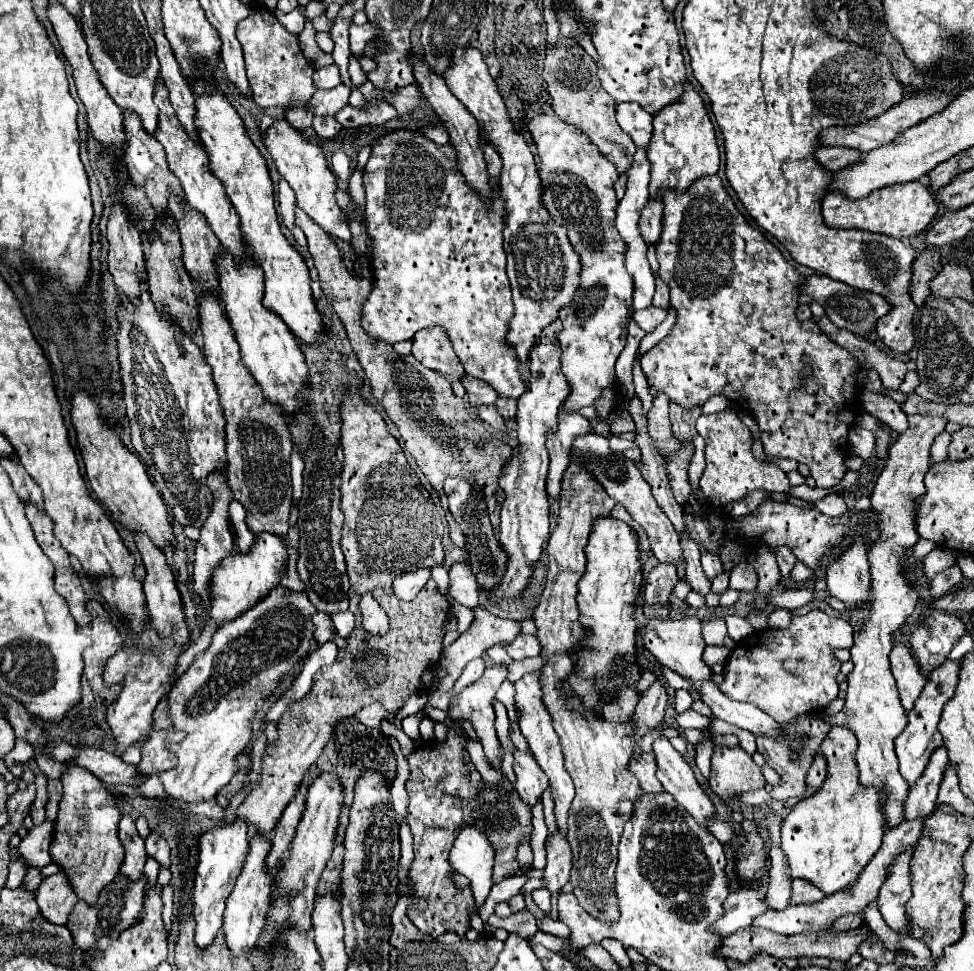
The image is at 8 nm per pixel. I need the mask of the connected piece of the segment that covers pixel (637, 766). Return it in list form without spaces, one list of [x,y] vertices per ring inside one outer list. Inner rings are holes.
[[[653,752],[643,754],[639,760],[631,760],[629,762],[629,770],[637,776],[637,780],[641,782],[641,788],[645,792],[651,792],[651,794],[665,792],[663,786],[661,786],[661,782],[655,776],[655,772],[657,772],[657,760],[655,760]]]

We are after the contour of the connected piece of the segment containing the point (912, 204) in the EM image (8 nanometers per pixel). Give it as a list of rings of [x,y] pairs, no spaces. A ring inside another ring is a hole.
[[[907,182],[907,184],[897,184],[893,188],[881,188],[875,190],[871,196],[855,202],[847,200],[839,192],[827,194],[823,198],[823,218],[827,226],[857,228],[857,230],[867,230],[875,234],[893,236],[893,238],[911,238],[921,234],[933,222],[935,214],[937,214],[935,196],[921,182]]]

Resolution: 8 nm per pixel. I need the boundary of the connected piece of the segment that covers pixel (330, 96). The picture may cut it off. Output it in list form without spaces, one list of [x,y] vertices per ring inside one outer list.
[[[343,84],[333,88],[333,90],[318,89],[315,96],[311,98],[309,108],[317,116],[333,116],[339,108],[347,106],[347,98],[349,98],[350,94],[349,86],[343,86]]]

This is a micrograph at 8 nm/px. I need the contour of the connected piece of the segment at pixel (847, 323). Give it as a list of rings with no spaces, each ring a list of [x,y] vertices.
[[[811,276],[809,280],[805,280],[805,284],[801,286],[801,292],[803,294],[809,294],[813,296],[827,312],[827,318],[833,322],[833,324],[839,324],[839,328],[849,328],[851,332],[859,334],[859,336],[865,336],[867,332],[871,332],[875,328],[875,322],[889,314],[891,310],[891,304],[887,298],[875,294],[875,292],[867,292],[867,290],[857,290],[857,288],[851,288],[843,282],[837,282],[837,280],[831,280],[827,276]]]

